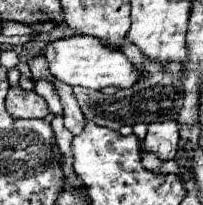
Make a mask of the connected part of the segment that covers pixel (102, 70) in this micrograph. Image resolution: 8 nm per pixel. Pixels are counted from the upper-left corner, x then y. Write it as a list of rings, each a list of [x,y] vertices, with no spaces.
[[[73,36],[51,42],[43,54],[49,60],[49,70],[59,82],[67,82],[69,86],[83,86],[91,90],[101,90],[105,86],[127,88],[141,80],[141,72],[129,62],[129,58],[121,52],[121,48],[107,46],[91,36]]]

